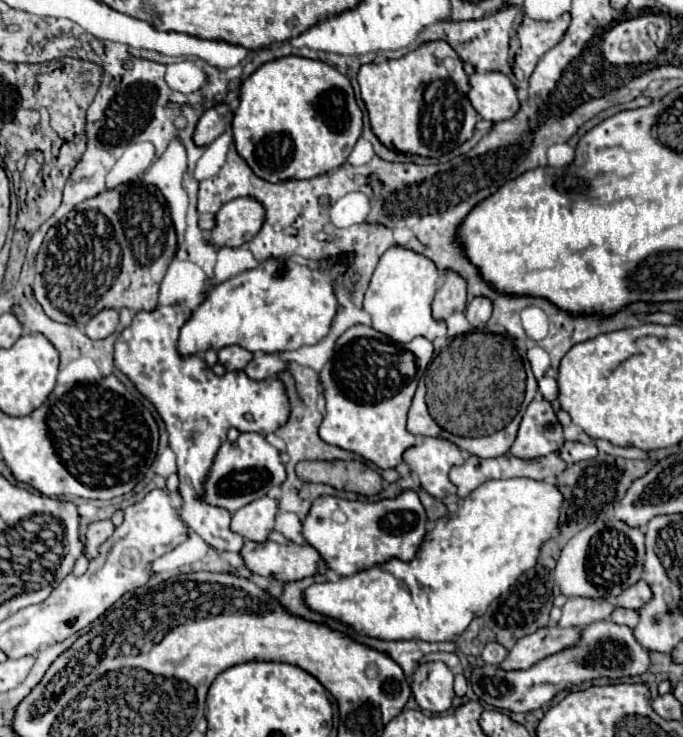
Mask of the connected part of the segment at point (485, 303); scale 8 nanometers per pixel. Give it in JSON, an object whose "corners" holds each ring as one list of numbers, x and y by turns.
{"corners":[[475,296,475,298,471,300,471,304,467,306,467,318,471,320,471,324,473,324,475,328,481,328,481,326,489,320,491,312,493,312,493,304,491,304,491,300,485,298,485,296]]}

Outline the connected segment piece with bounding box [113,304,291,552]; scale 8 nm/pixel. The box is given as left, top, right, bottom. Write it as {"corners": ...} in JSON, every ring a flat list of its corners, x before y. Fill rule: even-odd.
{"corners":[[185,304,157,306,151,312,137,312,131,326,117,336,113,358,115,366,133,382,137,392,157,408,165,422,169,448,177,456,179,494,183,500,181,516,185,524,213,548,239,552,243,538,229,528,231,512,203,502,205,478,209,476,217,450,227,440,229,428,267,436,289,420,291,406,285,384,279,378,251,380,243,370,217,376,199,356,181,356,177,338,181,326,189,318,191,308],[247,416,251,420,247,420]]}

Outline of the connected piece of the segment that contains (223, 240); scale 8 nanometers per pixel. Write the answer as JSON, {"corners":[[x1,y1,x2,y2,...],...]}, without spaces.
{"corners":[[251,196,227,202,217,212,217,226,211,232,211,244,237,248,253,240,265,222,265,208]]}

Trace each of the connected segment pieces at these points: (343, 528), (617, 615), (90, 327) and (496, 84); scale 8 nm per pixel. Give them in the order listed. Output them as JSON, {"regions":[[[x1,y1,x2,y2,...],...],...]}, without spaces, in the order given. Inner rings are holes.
{"regions":[[[405,490,393,500,379,502,351,502,325,496,315,500,309,516,303,520,303,538,321,554,329,570,339,576,351,576,389,558,399,558,403,562,413,560,425,536,425,524,427,514,419,496,411,490]],[[615,608,615,610,611,612,611,622,615,622,615,624,625,624,625,626,629,626,629,628,635,628,637,618,639,618,639,614,637,614,635,610,629,610,629,608]],[[105,308,101,310,99,314,95,314,87,326,85,326,85,334,93,340,101,340,101,338,107,338,115,332,117,328,117,322,119,322,119,312,113,310,113,308]],[[475,72,469,76,469,100,477,114,489,122,499,122,515,116,519,100,515,86,501,72]]]}

